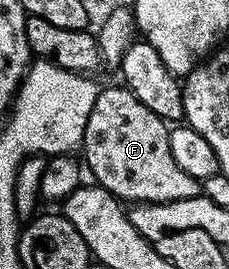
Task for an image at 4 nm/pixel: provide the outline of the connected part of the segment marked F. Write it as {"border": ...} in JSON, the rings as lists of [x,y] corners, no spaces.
{"border":[[[116,84],[116,86],[106,86],[104,85],[102,89],[99,91],[99,95],[97,96],[97,100],[93,104],[93,112],[89,112],[89,120],[85,124],[85,132],[83,133],[83,141],[81,143],[81,151],[83,150],[83,158],[82,161],[85,163],[87,161],[87,166],[89,169],[91,169],[91,174],[96,183],[98,185],[104,186],[108,192],[111,194],[114,194],[116,198],[122,200],[124,203],[127,204],[142,204],[145,202],[176,202],[177,200],[185,200],[186,198],[198,198],[201,194],[201,182],[200,179],[194,178],[193,176],[189,176],[189,172],[184,172],[181,167],[178,166],[177,160],[173,160],[173,152],[169,152],[169,126],[168,123],[163,121],[163,118],[161,116],[157,116],[157,112],[149,112],[149,108],[145,108],[145,104],[141,104],[141,100],[137,100],[137,96],[133,96],[133,92],[131,90],[128,90],[126,86],[122,84]]]}

